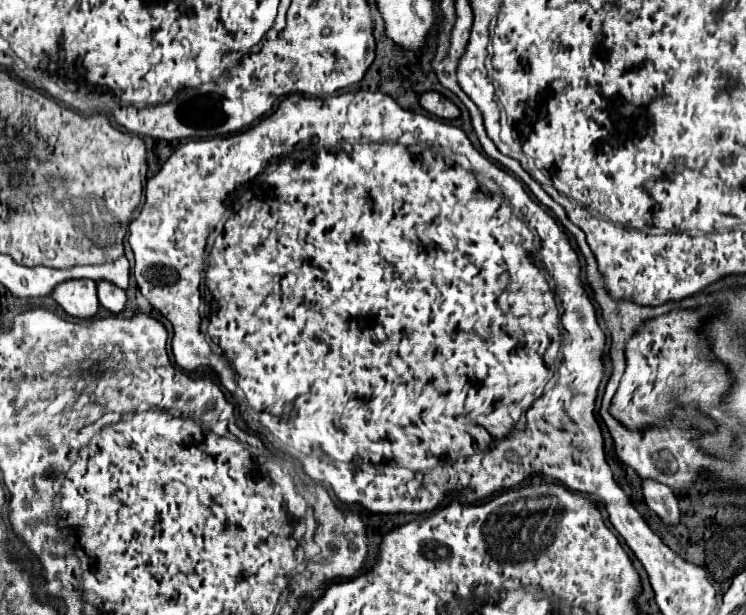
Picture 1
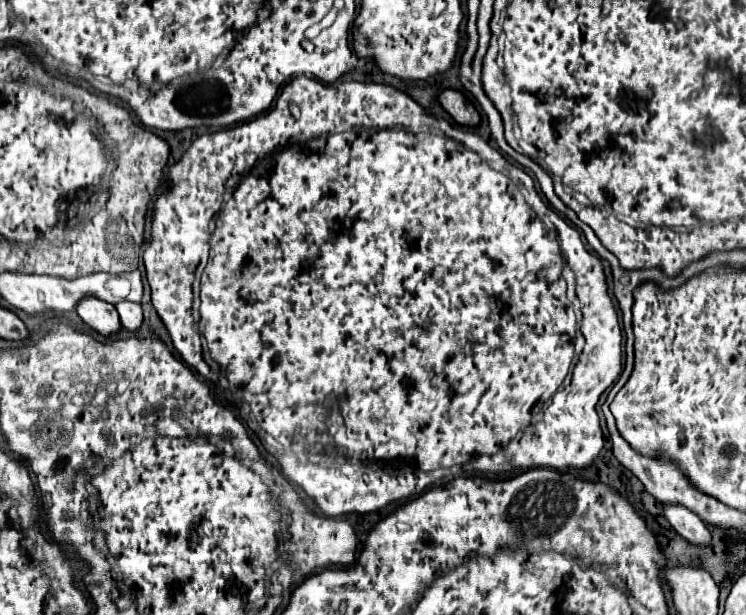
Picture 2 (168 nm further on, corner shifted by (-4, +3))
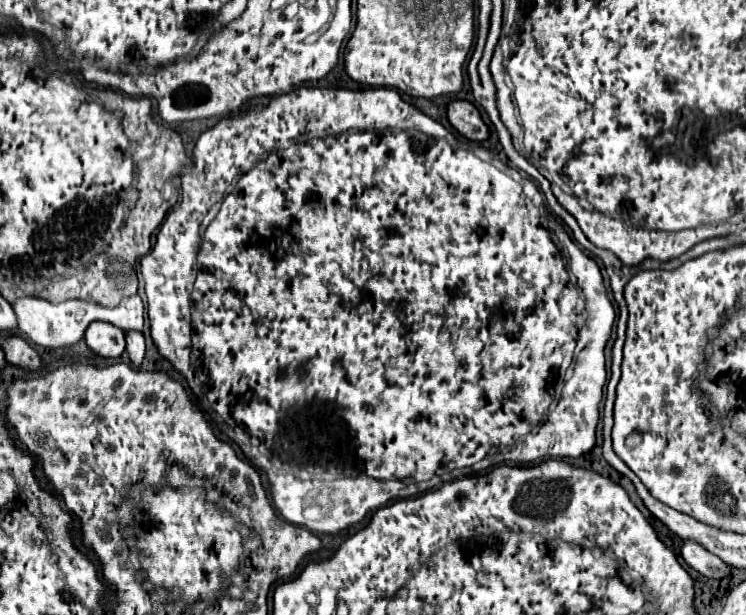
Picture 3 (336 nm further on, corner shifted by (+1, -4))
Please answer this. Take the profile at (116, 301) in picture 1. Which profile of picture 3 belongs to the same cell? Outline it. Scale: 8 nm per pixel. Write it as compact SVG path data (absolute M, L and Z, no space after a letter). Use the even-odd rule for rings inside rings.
M140 331L126 333L126 351L134 365L140 365L144 359L144 335Z

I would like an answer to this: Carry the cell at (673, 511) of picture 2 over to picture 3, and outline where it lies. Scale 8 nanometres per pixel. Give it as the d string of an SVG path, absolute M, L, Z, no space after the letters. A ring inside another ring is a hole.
M684 541L682 543L682 557L684 561L696 569L698 573L706 575L706 577L714 577L714 579L722 579L728 575L728 565L716 557L714 553L706 551L706 547L702 547L696 541Z

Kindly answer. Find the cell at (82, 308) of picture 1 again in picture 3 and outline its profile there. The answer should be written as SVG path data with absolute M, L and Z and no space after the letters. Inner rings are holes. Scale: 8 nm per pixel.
M92 321L92 325L88 325L84 339L88 343L88 347L102 355L102 357L120 357L124 353L124 331L120 331L116 325L108 323L108 321Z

